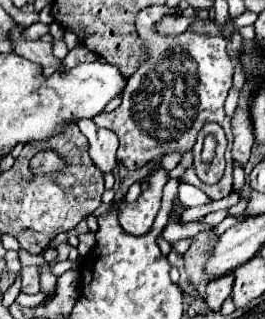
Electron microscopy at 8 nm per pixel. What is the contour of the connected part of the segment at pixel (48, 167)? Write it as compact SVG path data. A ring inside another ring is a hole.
M44 149L36 153L30 161L30 171L32 173L58 173L66 167L64 157L60 157L54 149Z

